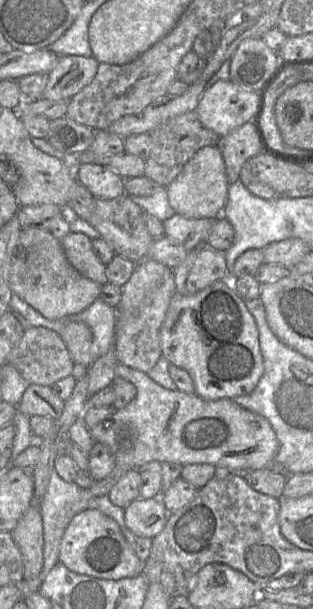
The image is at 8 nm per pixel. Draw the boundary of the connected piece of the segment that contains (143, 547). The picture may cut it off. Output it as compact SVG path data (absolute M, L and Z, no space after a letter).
M53 470L50 475L46 493L44 497L37 503L39 504L39 509L43 521L44 539L43 568L41 576L45 576L59 562L61 539L72 518L76 514L88 509L97 509L106 516L114 519L118 523L127 542L130 544L138 558L143 562L149 558L153 539L139 537L135 535L131 530L129 530L125 525L124 508L113 505L110 502L108 496L94 496L89 489L80 488L74 482L64 481L58 475L58 473Z

